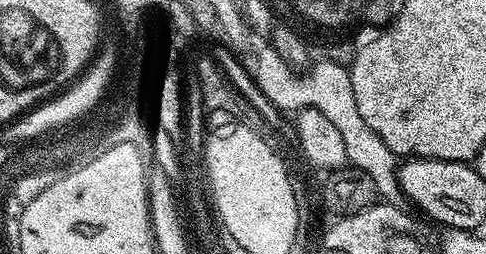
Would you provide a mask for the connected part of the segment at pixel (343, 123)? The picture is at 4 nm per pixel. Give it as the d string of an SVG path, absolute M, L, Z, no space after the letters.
M324 65L316 68L316 71L311 71L311 76L305 77L305 80L308 80L305 82L307 86L315 86L315 92L307 94L307 96L311 96L311 108L321 110L321 114L325 114L325 118L329 118L329 122L333 122L334 128L345 141L347 164L369 174L369 178L373 178L376 193L386 203L402 205L405 197L399 188L397 158L385 146L385 142L381 142L381 138L377 138L377 134L373 134L373 130L369 130L365 118L361 118L361 114L357 110L357 98L353 98L353 82L348 80L347 75L344 75L343 69Z

